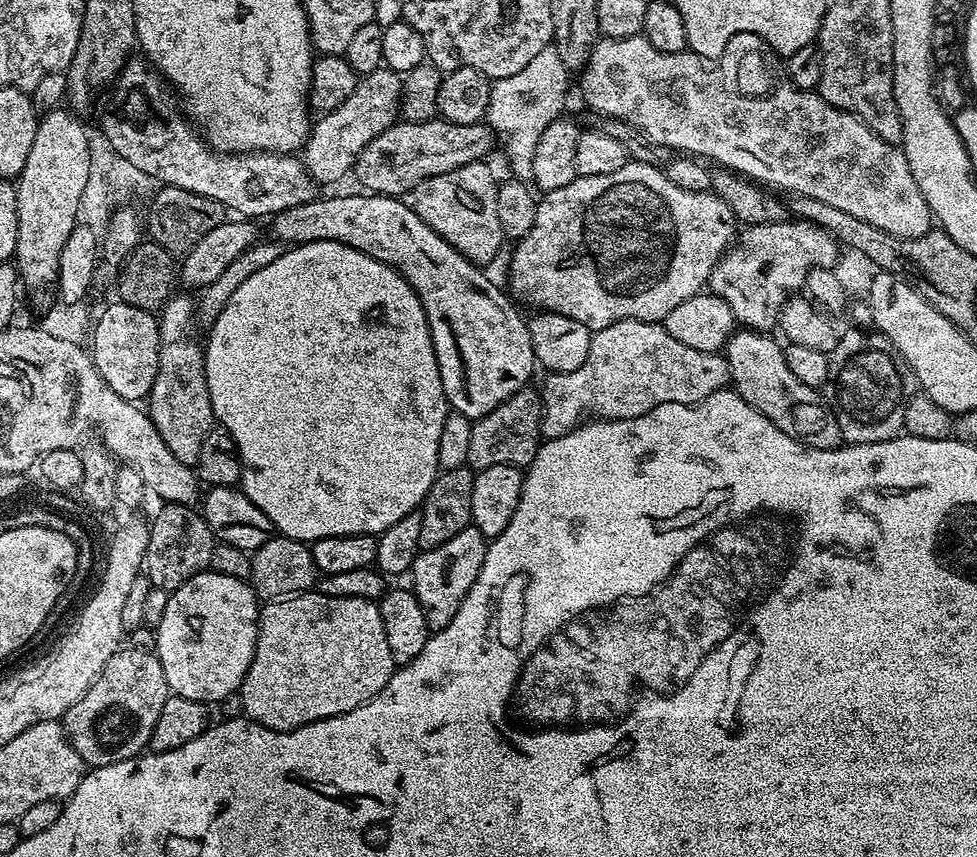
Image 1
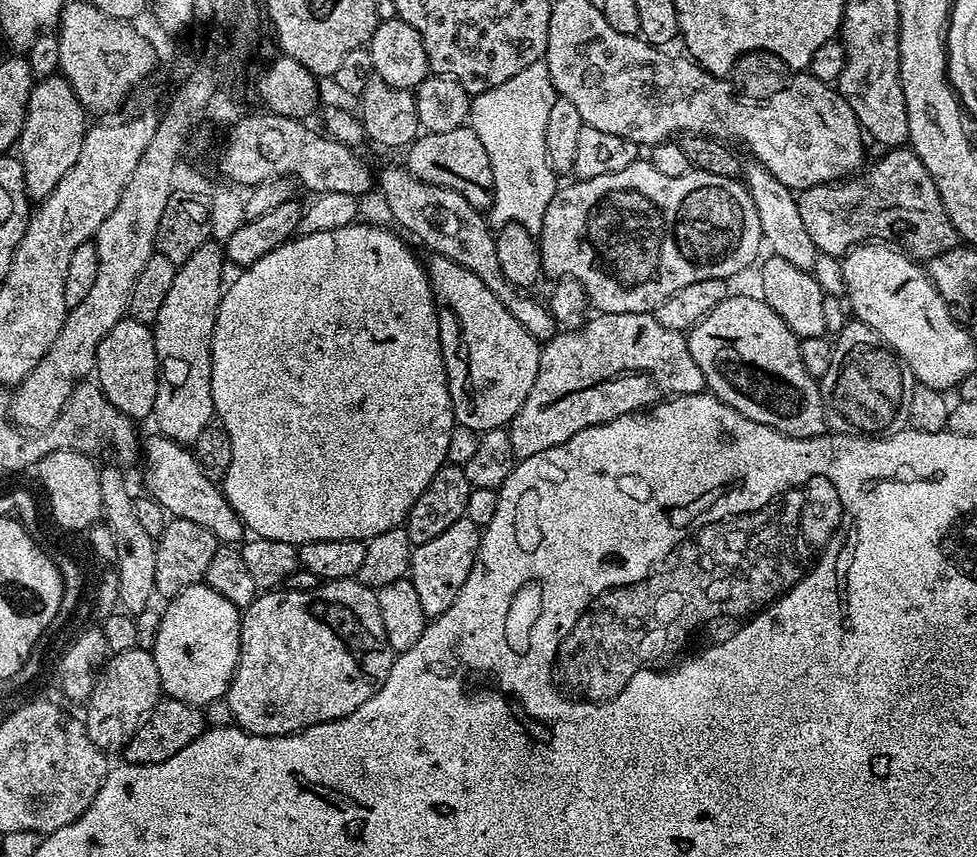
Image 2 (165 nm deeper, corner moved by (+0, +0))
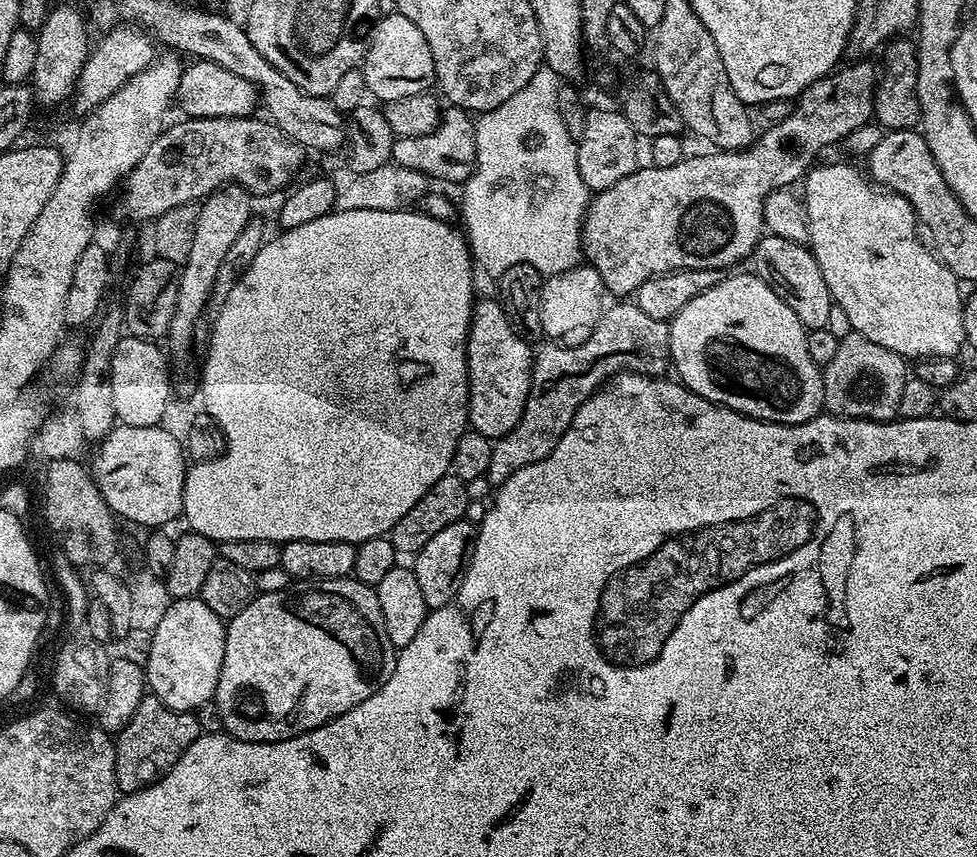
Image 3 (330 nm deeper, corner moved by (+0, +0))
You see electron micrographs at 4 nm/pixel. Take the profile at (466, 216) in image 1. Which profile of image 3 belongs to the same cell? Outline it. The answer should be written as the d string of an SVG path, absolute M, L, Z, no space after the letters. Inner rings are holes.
M455 106L445 107L439 126L430 134L422 134L418 138L393 139L392 160L401 168L418 170L433 181L457 180L457 182L463 182L472 175L472 169L476 167L475 123L464 109Z

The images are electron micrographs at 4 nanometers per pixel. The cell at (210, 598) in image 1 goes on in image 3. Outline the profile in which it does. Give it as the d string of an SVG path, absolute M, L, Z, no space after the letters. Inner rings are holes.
M195 596L185 600L173 599L169 608L162 615L156 629L152 632L150 658L143 665L147 687L151 695L157 696L167 708L175 712L195 712L202 705L215 697L218 686L218 674L222 670L222 654L226 650L226 624L206 602Z

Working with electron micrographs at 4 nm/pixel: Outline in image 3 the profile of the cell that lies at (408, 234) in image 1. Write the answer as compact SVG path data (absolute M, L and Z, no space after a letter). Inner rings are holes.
M477 299L472 306L472 321L468 331L468 423L470 428L491 442L505 436L510 430L518 426L518 422L524 413L524 407L530 394L532 385L532 361L534 352L529 341L523 340L516 333L516 328L504 305L499 299Z

